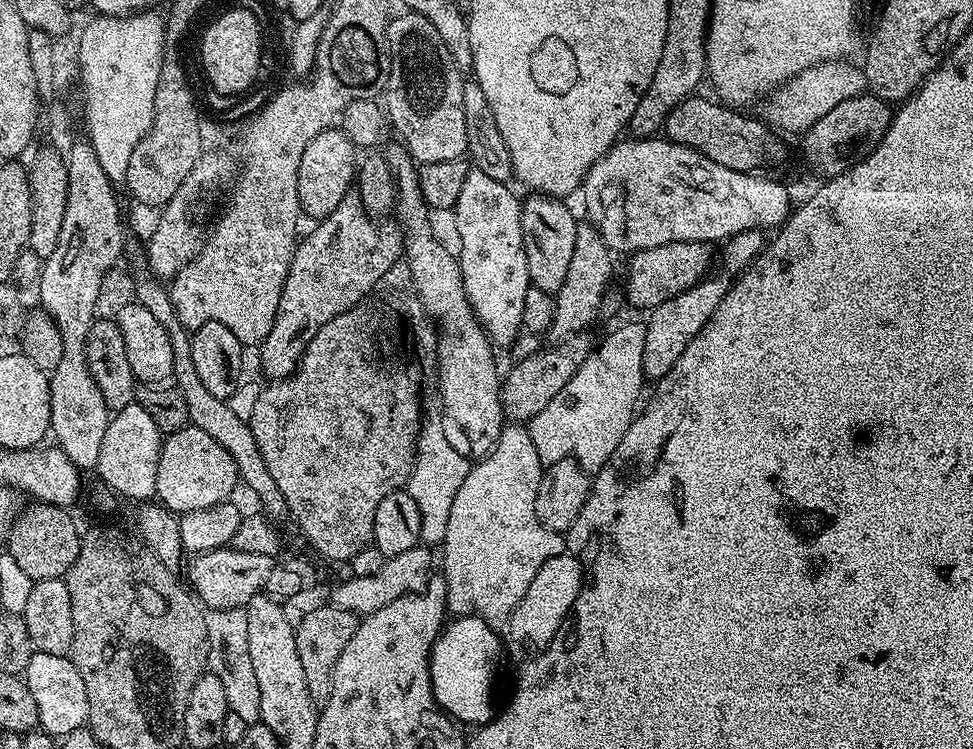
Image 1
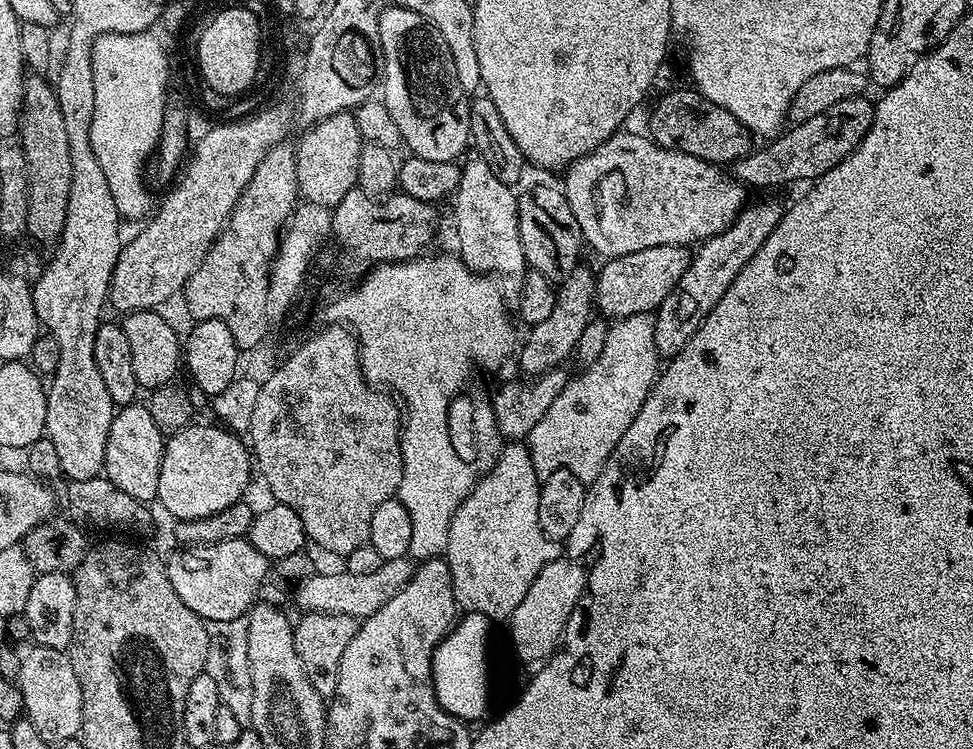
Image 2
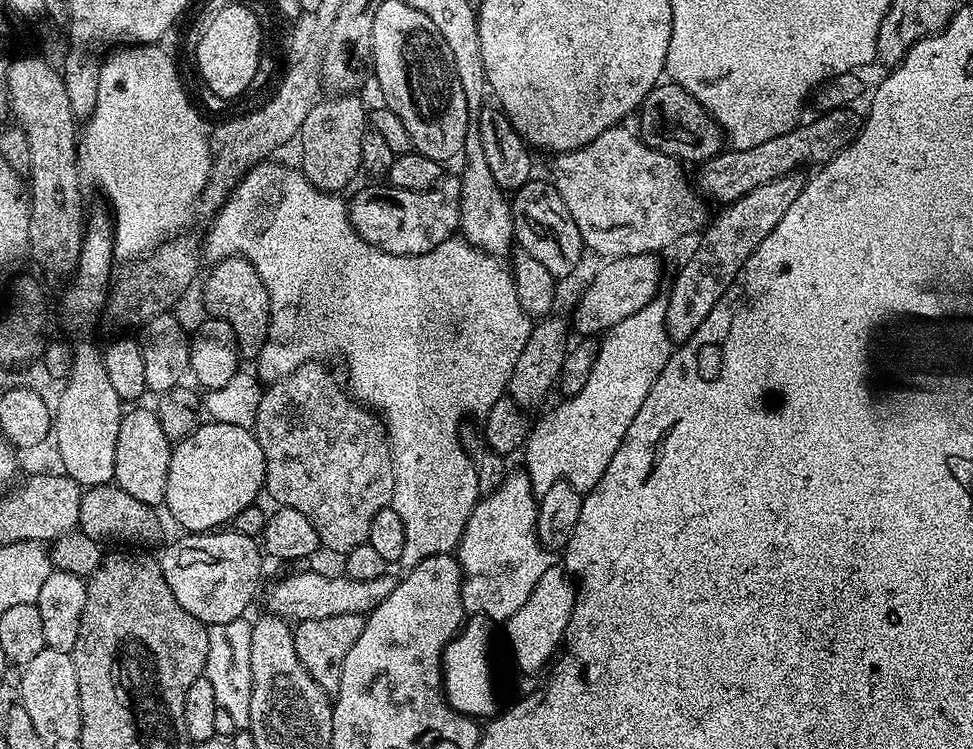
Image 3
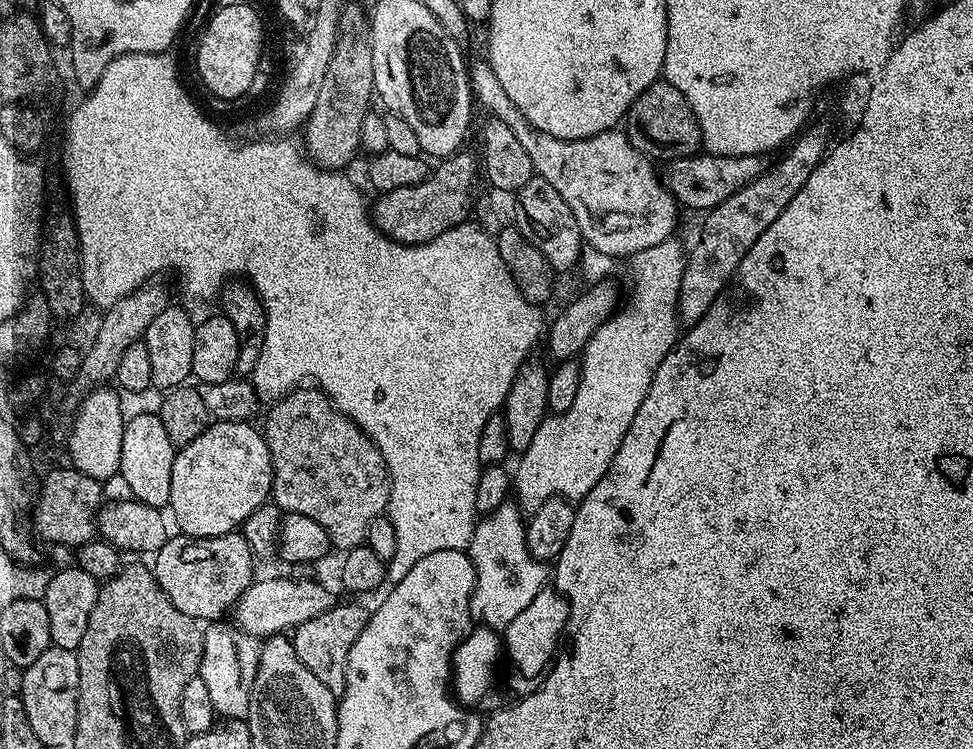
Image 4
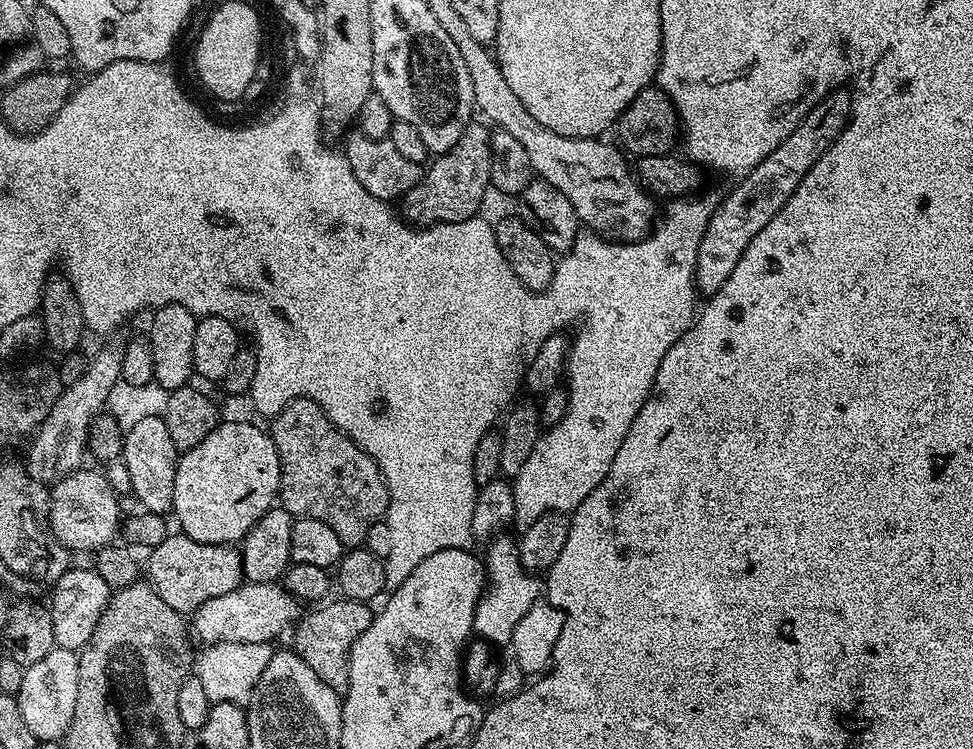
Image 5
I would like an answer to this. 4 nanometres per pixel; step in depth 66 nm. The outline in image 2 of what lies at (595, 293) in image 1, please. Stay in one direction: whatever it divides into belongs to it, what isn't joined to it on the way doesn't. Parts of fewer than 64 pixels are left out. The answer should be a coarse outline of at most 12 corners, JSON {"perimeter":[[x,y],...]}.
{"perimeter":[[597,275],[559,281],[554,311],[527,329],[521,373],[563,365],[594,315]]}

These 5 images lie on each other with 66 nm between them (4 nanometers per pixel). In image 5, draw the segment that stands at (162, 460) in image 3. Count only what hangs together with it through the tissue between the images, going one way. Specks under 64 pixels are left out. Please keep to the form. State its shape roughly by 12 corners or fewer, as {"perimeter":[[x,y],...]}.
{"perimeter":[[163,416],[123,433],[132,492],[171,513],[178,453]]}

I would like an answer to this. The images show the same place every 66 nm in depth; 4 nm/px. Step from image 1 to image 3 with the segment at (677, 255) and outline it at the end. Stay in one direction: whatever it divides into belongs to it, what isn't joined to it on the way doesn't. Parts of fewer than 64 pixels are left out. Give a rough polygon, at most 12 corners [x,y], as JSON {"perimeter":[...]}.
{"perimeter":[[657,253],[606,261],[580,296],[573,331],[601,335],[659,295]]}

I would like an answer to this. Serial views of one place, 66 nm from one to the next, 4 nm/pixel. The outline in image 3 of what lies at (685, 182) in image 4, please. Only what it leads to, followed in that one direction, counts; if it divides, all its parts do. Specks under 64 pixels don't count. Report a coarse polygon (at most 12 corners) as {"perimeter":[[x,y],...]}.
{"perimeter":[[834,108],[750,150],[699,165],[694,184],[727,206],[774,178],[827,164],[856,139]]}

